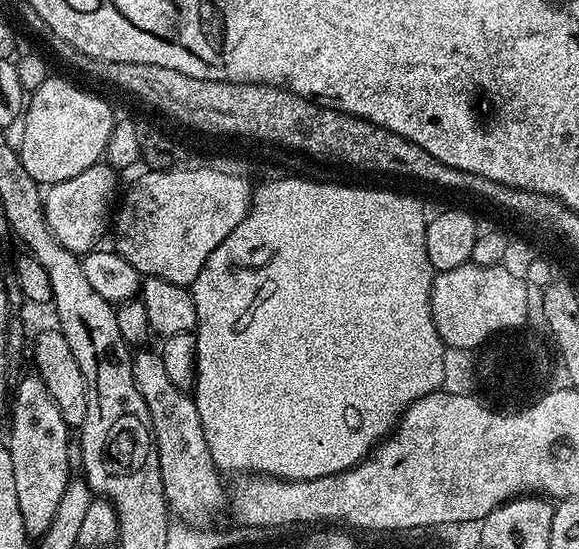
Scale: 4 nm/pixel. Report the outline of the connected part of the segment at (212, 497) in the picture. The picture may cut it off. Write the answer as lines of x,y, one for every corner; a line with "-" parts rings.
140,348
133,353
134,384
138,384
138,392
142,392
142,400
146,400
150,412
168,509
177,519
185,517
196,522
205,519
211,523
215,510
223,502
225,505
226,486
220,483
221,471
210,456
210,444
206,444
206,432
202,432
195,397
189,391
180,390
166,376
165,365
155,349
146,349

